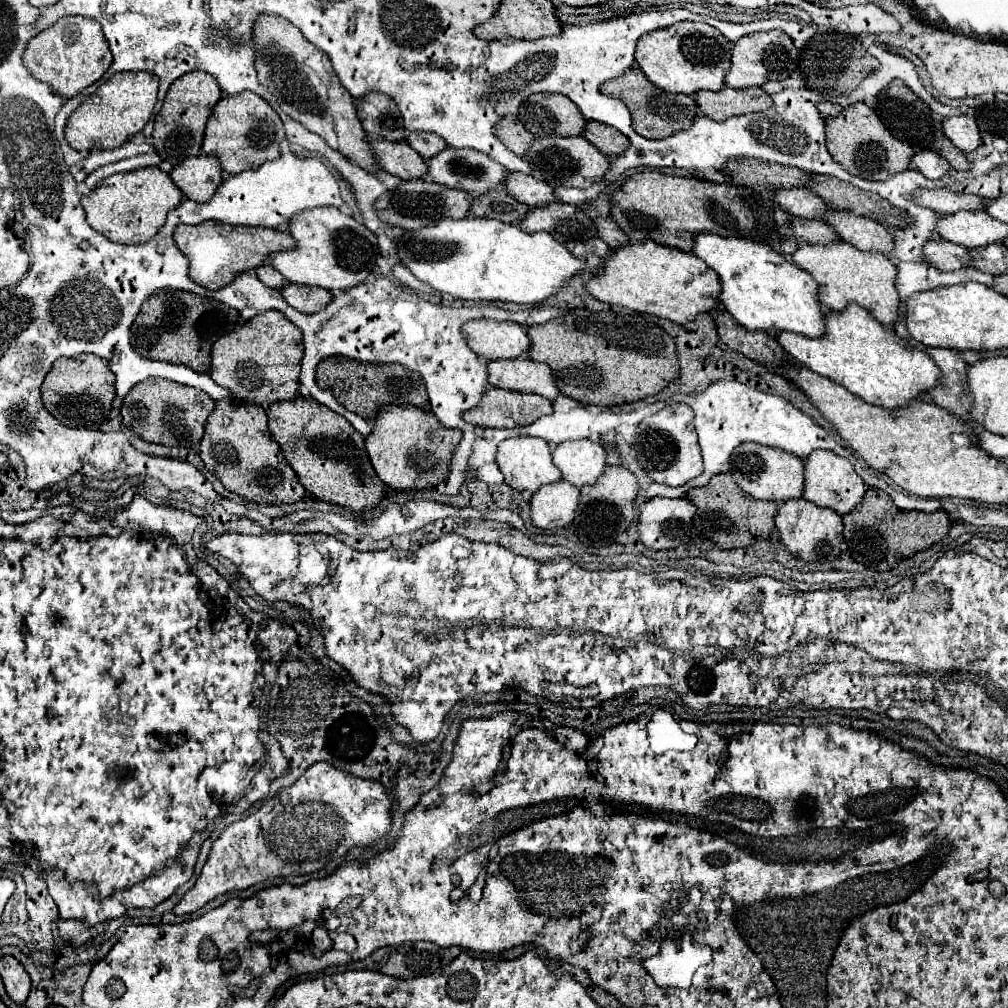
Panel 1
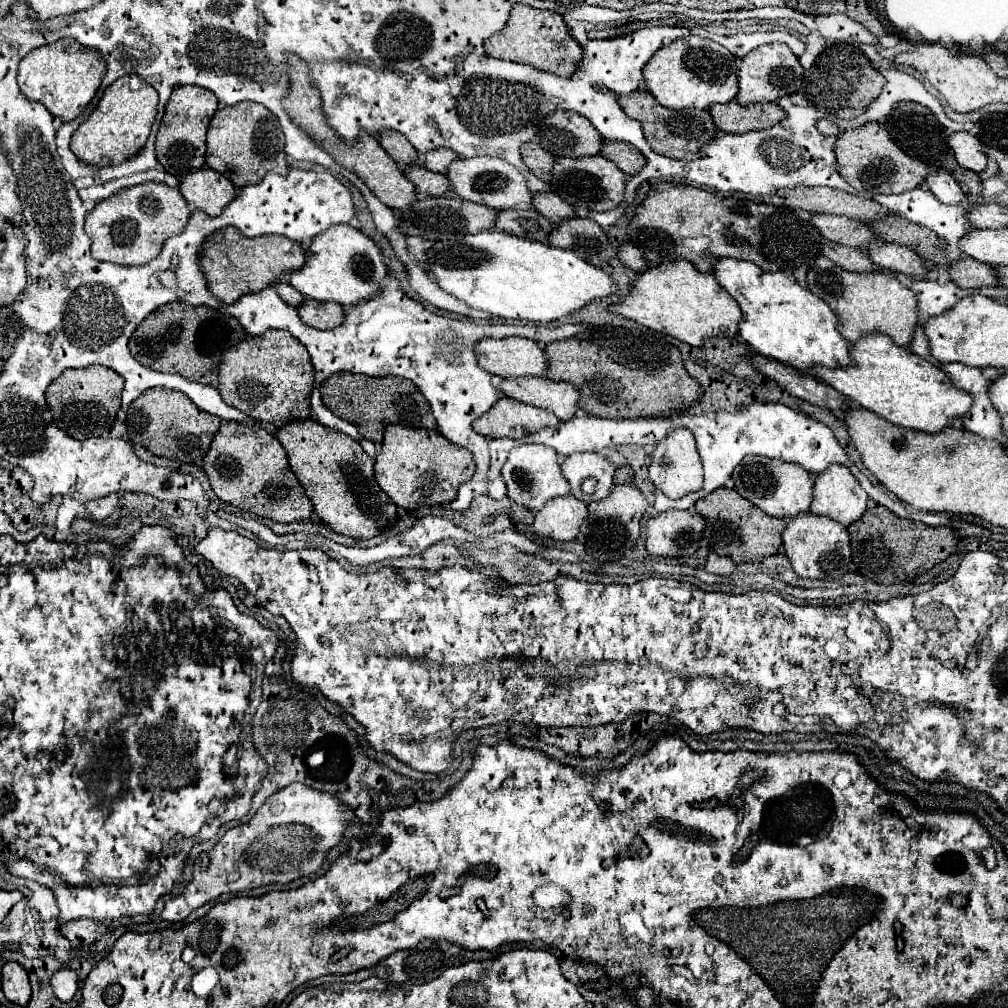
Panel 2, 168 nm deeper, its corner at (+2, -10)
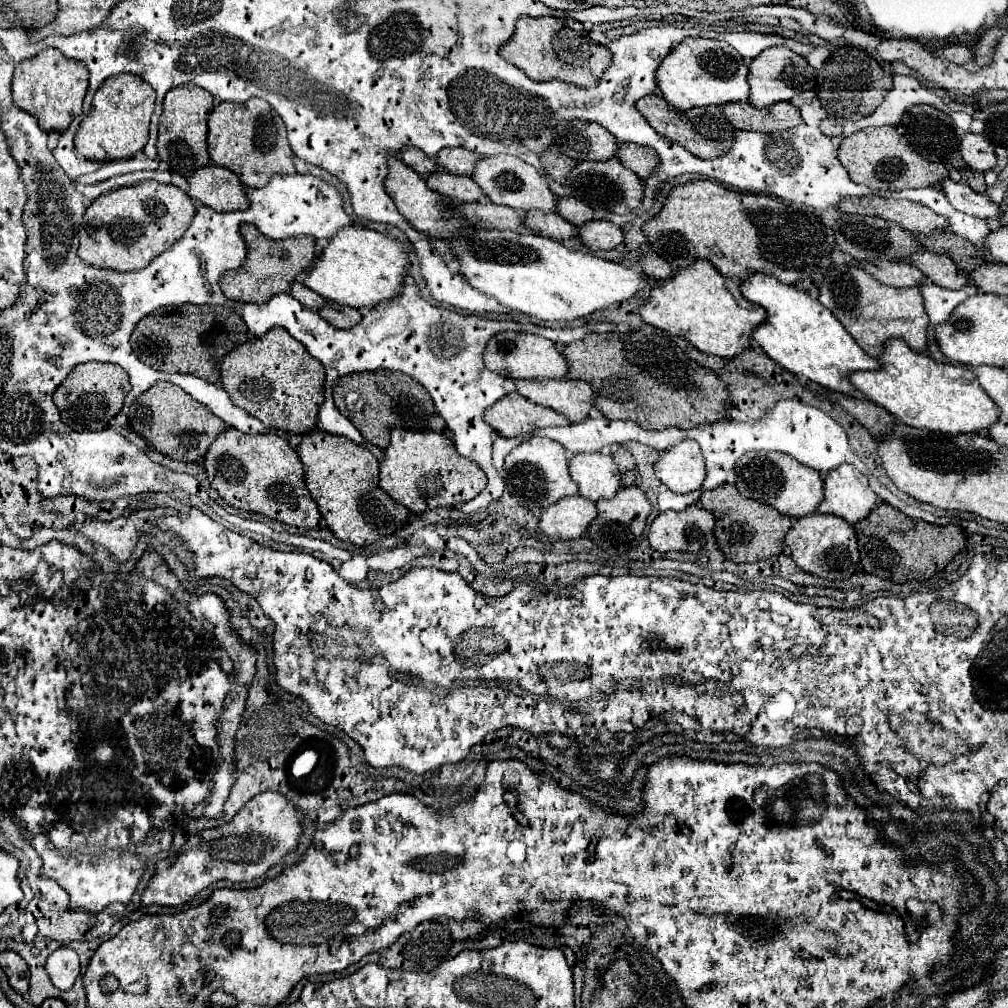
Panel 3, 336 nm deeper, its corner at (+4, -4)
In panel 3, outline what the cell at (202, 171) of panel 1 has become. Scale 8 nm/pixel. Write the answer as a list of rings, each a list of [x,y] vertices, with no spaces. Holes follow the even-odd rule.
[[[203,166],[189,178],[191,198],[201,200],[217,212],[231,212],[249,208],[245,186],[241,180],[223,166]]]

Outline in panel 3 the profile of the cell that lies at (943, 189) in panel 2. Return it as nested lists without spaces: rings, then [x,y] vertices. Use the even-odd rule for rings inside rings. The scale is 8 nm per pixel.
[[[951,178],[941,182],[943,192],[947,194],[951,206],[955,210],[961,210],[965,214],[971,214],[981,220],[999,220],[1001,218],[1001,208],[995,204],[987,194],[973,192],[967,184],[957,184]]]

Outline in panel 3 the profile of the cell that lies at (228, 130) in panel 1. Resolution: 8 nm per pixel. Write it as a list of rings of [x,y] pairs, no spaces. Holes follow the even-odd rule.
[[[249,98],[245,104],[221,102],[209,116],[209,154],[217,166],[225,166],[239,176],[247,188],[267,186],[275,174],[297,174],[293,152],[285,136],[281,116],[261,98]]]

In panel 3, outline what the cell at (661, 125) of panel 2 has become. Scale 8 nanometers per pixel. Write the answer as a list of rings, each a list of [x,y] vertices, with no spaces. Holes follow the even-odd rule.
[[[645,96],[637,102],[637,110],[649,120],[649,124],[665,138],[681,144],[685,150],[695,154],[697,158],[717,158],[731,148],[735,138],[735,128],[729,124],[729,120],[723,114],[723,108],[691,108],[687,112],[675,110],[667,104],[663,96]]]

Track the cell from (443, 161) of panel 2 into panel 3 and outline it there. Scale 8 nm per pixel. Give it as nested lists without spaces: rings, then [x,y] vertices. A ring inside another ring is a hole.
[[[445,148],[437,154],[437,164],[441,166],[441,170],[461,176],[471,176],[479,160],[481,160],[479,154],[469,152],[465,148]]]

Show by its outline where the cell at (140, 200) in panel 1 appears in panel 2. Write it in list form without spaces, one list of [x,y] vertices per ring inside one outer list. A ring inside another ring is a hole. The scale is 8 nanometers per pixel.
[[[145,182],[101,200],[85,216],[85,232],[91,238],[91,252],[97,260],[137,266],[153,260],[161,252],[163,242],[185,228],[187,218],[189,208],[177,188],[161,182]]]

